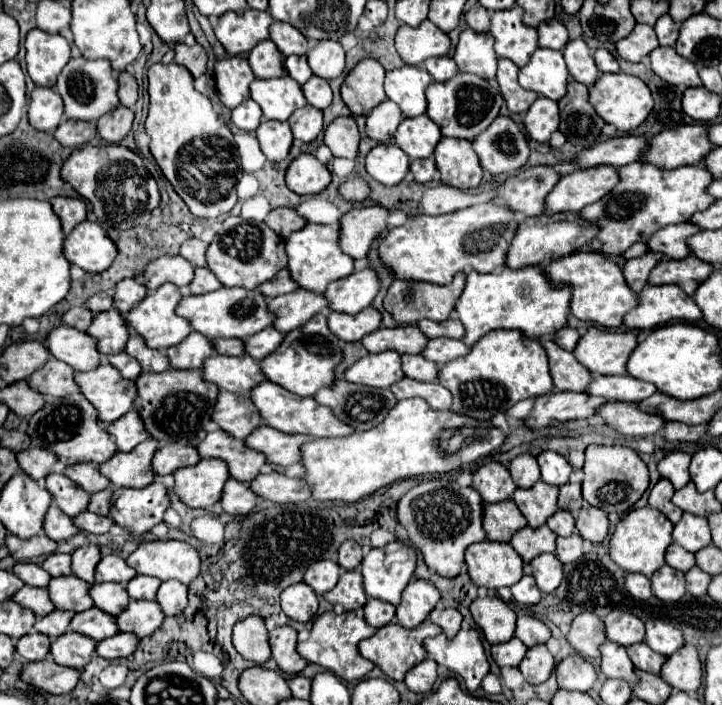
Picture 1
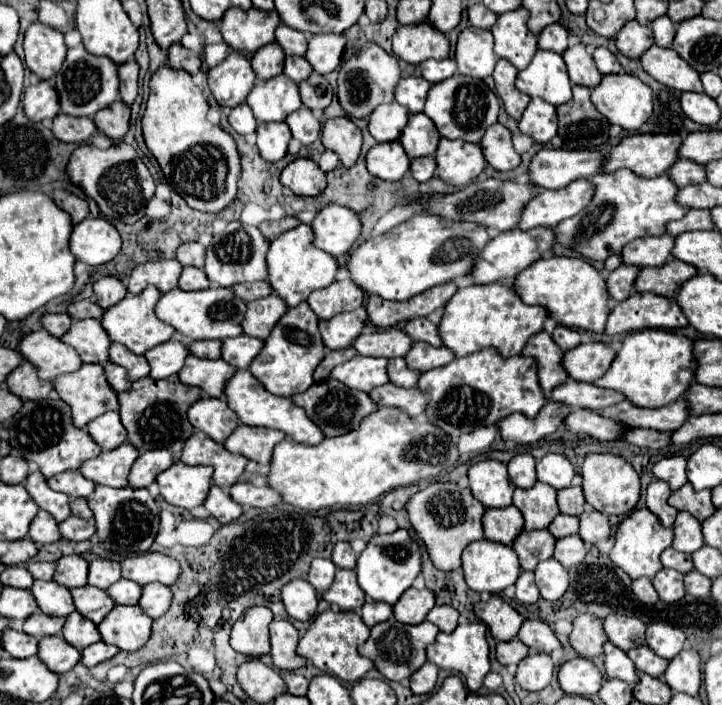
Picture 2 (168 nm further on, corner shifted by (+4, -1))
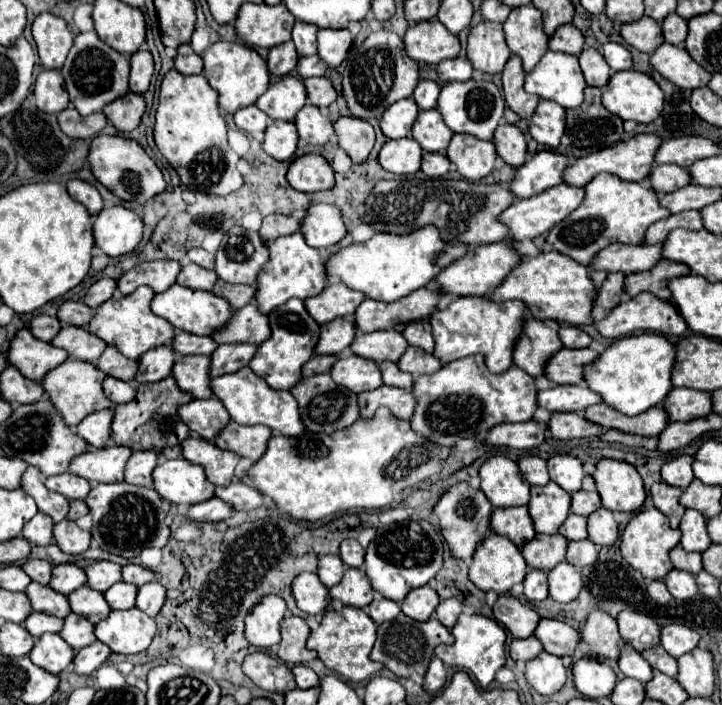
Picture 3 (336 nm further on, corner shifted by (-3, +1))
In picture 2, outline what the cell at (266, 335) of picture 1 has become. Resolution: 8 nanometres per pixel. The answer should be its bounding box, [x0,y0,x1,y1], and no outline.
[223,336,263,368]

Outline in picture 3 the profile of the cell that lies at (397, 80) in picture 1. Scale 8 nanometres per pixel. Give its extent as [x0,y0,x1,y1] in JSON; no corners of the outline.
[414,80,440,110]

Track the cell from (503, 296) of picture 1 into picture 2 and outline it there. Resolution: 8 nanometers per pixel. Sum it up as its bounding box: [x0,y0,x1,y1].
[439,284,549,356]

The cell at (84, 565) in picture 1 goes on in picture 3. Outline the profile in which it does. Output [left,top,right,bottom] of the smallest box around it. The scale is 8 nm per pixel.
[48,564,86,596]

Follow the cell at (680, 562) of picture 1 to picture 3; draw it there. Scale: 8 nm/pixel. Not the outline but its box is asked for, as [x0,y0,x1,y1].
[670,546,702,574]

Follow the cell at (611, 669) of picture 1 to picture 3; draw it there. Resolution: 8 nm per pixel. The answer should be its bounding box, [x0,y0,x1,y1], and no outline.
[618,644,652,684]

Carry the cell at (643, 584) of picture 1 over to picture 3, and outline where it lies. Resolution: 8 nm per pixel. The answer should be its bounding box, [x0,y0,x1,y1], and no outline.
[648,580,672,604]

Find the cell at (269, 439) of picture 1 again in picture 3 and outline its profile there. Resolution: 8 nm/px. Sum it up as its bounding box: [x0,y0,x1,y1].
[216,422,272,460]

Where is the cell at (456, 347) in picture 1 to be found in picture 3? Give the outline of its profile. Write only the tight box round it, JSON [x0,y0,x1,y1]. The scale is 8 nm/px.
[398,346,442,376]

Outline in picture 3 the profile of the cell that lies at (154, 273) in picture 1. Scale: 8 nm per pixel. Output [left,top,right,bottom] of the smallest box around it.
[118,260,180,294]

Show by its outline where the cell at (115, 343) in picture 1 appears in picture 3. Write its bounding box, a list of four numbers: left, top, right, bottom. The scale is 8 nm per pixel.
[52,326,106,362]

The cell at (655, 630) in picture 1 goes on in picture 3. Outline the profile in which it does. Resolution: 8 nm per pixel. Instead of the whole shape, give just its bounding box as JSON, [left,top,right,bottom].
[660,624,700,658]

